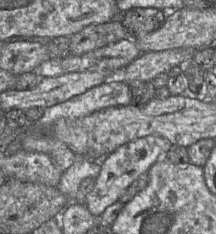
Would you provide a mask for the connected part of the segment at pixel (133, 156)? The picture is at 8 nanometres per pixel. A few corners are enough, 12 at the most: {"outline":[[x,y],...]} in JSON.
{"outline":[[132,140],[100,162],[84,205],[99,218],[171,147]]}

